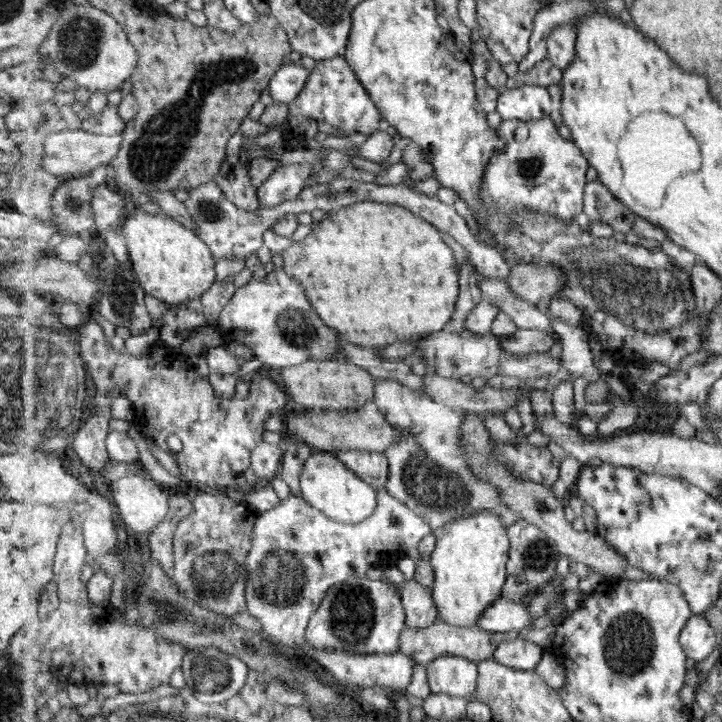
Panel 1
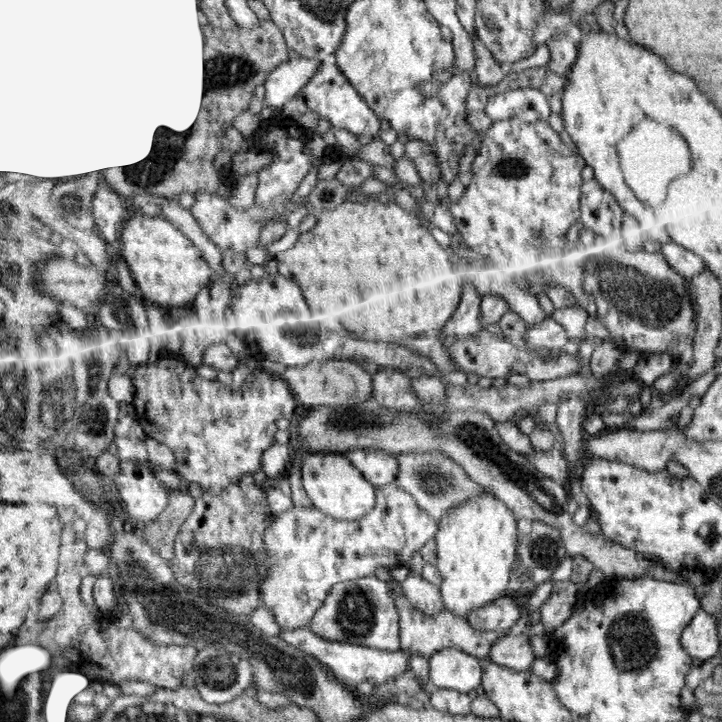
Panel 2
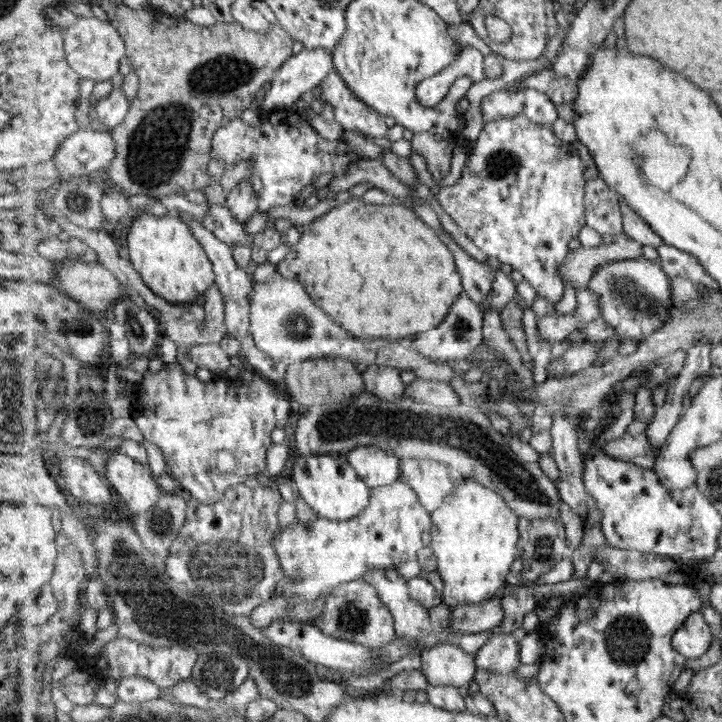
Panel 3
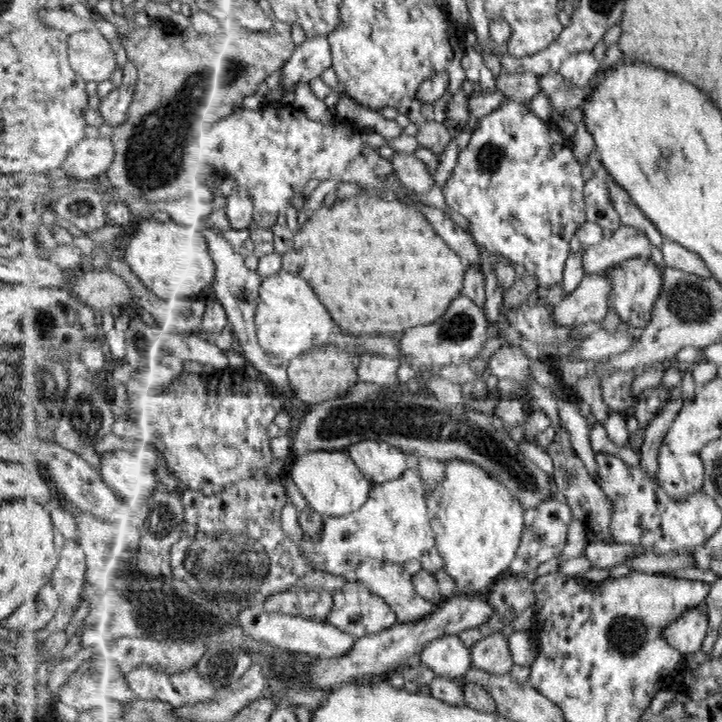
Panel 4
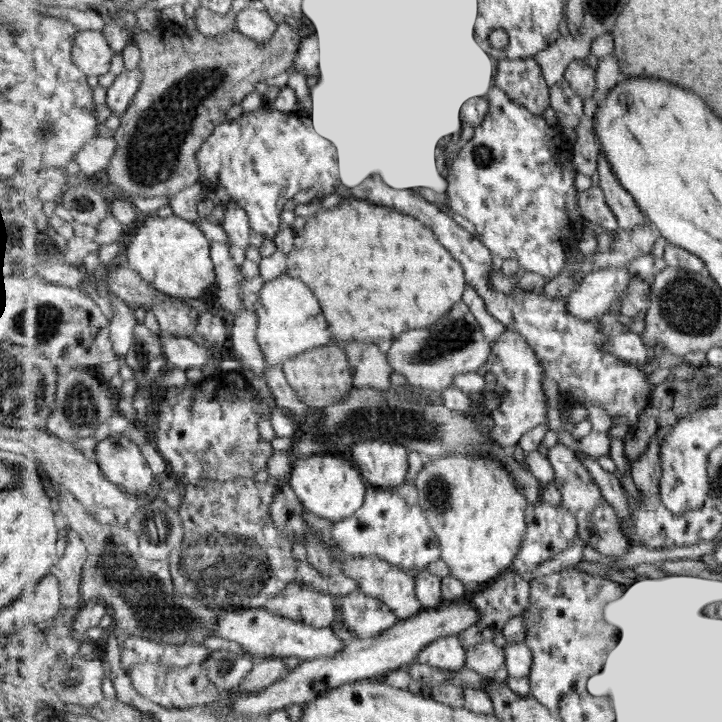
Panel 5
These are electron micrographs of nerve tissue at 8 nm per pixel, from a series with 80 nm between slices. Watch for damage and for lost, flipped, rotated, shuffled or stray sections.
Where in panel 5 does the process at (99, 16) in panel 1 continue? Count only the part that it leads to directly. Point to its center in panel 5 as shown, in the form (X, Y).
(92, 51)

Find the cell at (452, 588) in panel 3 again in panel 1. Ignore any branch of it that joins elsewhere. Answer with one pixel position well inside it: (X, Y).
(472, 553)

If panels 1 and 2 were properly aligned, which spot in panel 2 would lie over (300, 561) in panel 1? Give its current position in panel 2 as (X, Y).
(304, 560)

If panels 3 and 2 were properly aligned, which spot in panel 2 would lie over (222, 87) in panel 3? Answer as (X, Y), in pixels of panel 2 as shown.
(218, 88)

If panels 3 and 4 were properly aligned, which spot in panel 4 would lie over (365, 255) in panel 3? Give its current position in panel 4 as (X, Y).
(366, 251)

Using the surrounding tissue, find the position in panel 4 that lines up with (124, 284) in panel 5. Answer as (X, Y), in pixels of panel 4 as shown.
(123, 288)

